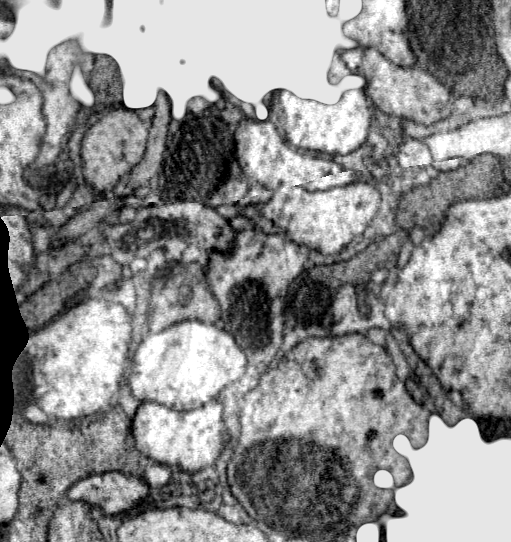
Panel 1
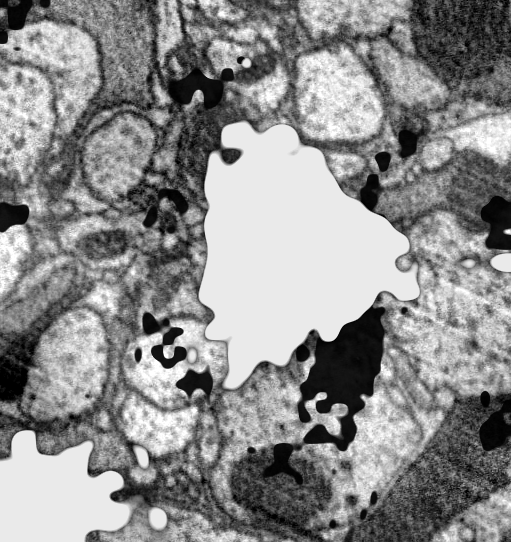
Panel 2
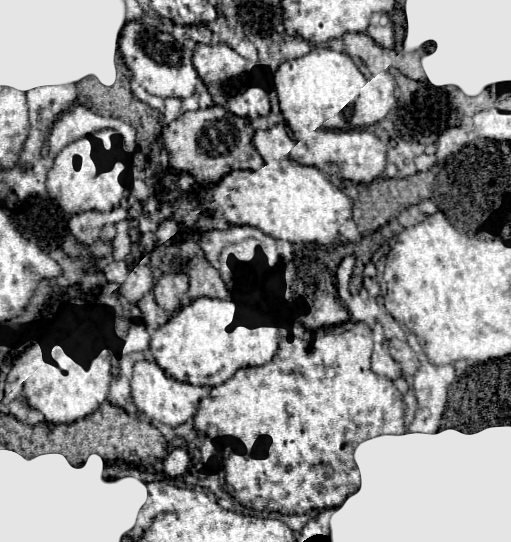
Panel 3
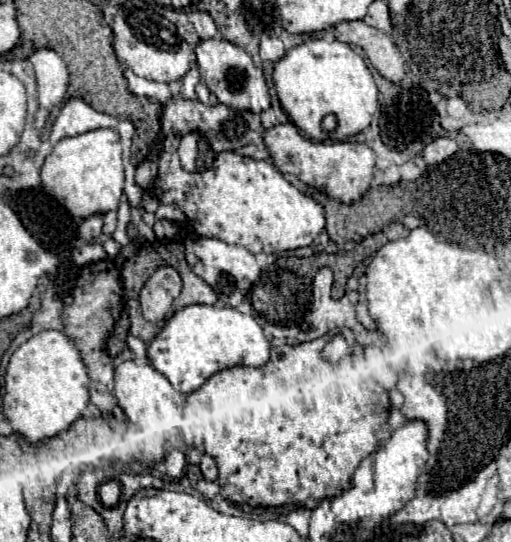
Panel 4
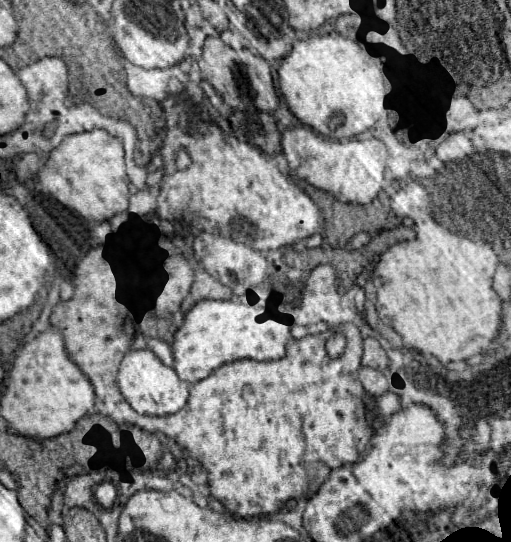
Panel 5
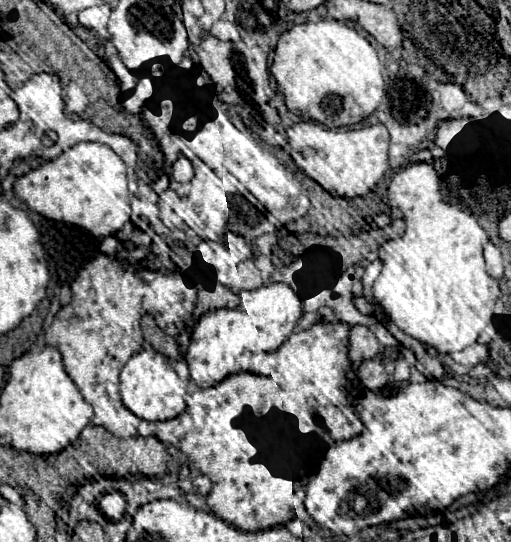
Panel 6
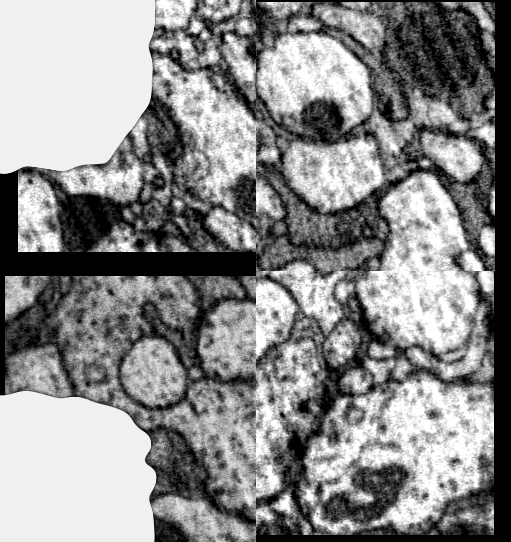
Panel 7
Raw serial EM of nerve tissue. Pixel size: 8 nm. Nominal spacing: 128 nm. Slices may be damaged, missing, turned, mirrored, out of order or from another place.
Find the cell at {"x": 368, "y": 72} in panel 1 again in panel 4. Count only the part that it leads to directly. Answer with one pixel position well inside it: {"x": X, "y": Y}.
{"x": 386, "y": 58}

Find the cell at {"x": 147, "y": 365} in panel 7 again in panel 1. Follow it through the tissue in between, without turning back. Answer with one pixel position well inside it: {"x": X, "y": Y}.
{"x": 192, "y": 440}

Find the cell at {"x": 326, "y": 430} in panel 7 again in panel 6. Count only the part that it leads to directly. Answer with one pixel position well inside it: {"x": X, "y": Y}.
{"x": 421, "y": 447}

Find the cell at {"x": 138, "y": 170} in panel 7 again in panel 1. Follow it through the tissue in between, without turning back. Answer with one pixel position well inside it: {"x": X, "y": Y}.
{"x": 112, "y": 147}

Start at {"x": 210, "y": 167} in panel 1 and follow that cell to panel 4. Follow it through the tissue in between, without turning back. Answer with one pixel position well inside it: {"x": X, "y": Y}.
{"x": 226, "y": 129}

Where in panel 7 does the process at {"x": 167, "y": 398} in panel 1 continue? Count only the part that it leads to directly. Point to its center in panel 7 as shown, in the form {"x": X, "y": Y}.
{"x": 254, "y": 341}

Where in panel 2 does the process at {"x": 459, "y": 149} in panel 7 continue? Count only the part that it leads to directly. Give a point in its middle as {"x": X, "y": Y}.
{"x": 437, "y": 154}

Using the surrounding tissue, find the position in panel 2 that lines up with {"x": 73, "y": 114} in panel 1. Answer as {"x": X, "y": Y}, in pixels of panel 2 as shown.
{"x": 88, "y": 112}

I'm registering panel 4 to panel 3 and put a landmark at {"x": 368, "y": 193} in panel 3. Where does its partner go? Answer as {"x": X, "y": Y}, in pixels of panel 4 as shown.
{"x": 350, "y": 204}

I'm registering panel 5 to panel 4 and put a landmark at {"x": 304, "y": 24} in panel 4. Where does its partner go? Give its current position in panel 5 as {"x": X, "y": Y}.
{"x": 312, "y": 22}

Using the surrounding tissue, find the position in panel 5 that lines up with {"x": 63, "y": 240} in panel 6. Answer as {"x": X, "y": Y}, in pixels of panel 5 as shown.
{"x": 60, "y": 228}

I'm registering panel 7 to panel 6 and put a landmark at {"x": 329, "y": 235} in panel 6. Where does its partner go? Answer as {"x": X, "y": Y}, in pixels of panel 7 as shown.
{"x": 316, "y": 248}

